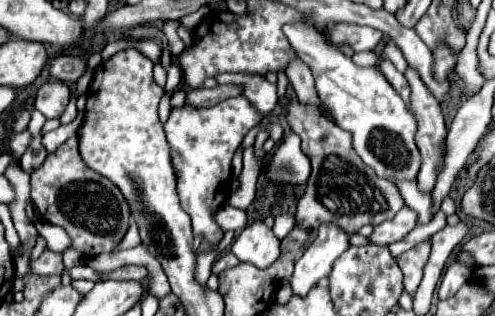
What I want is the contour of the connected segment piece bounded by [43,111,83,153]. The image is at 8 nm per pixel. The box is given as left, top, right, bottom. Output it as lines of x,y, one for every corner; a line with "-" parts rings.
79,111
77,119
75,119
73,123
61,125
59,129
55,129
55,131
51,131
51,133
45,133
45,135
43,135
43,145
47,147
47,151
49,151
49,153
55,151
63,141
67,141
69,137
77,135
77,131
79,131
79,127
81,127
81,119
83,119
83,111

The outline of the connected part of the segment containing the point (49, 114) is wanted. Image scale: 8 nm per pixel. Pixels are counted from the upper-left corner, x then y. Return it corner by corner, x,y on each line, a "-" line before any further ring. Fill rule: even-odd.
51,81
51,83
45,83
45,85
37,91
35,107
37,107
47,119
53,119
53,117
61,117
61,113
65,111
69,99
71,99
69,87
67,87
63,81

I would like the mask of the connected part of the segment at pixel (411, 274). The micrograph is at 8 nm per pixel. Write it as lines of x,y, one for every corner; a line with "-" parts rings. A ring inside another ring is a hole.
423,241
419,243
417,247
413,247
411,251
403,253
401,257
397,257
397,263
405,275
403,283
405,283
405,289
409,295
413,295
421,283
421,277
423,277
423,267
429,259
429,253
431,253
431,243
429,241

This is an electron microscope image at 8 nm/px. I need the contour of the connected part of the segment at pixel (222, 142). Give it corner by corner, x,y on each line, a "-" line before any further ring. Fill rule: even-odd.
239,95
225,99
213,107
193,107
185,103
183,107
171,107
171,115
165,123
167,141
171,145
171,159
175,167
177,195
181,209
191,217
191,231
211,245
209,251
197,253
195,281
205,287
211,267
219,257
219,241
223,231
215,221
215,211
225,205
231,181
231,159
235,149
241,145
243,137
263,121
263,115
249,103
247,97

